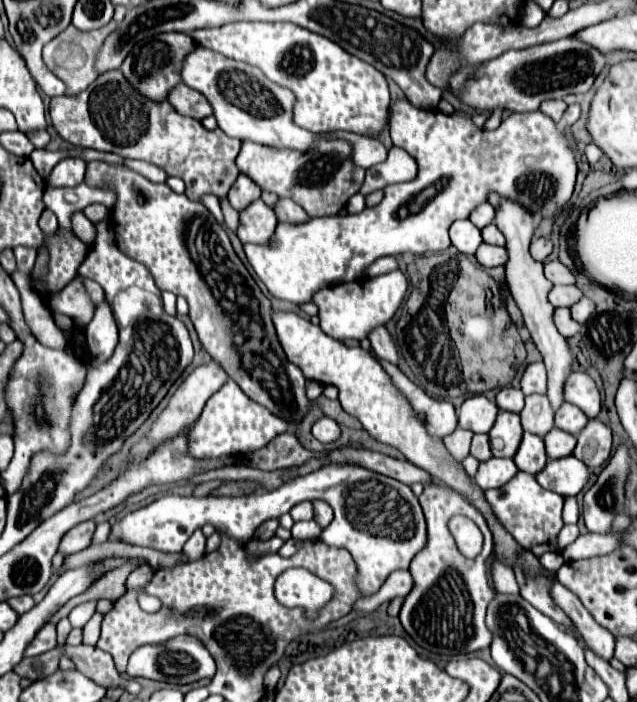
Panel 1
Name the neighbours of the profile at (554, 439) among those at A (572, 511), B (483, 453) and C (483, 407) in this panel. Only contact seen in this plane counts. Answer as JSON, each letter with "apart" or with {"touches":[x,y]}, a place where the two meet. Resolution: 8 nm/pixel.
{"A":"apart","B":"apart","C":"apart"}

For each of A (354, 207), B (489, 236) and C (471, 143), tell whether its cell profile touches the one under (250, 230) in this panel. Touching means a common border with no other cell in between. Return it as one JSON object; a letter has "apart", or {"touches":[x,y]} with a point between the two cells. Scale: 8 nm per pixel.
{"A":"apart","B":"apart","C":{"touches":[264,244]}}

